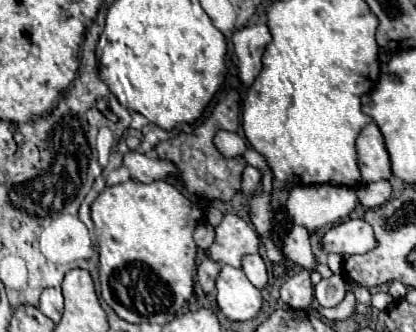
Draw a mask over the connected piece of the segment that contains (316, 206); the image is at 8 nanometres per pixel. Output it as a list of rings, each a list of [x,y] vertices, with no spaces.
[[[313,184],[295,186],[287,198],[287,212],[293,224],[317,230],[347,218],[357,206],[357,190],[351,186]]]

